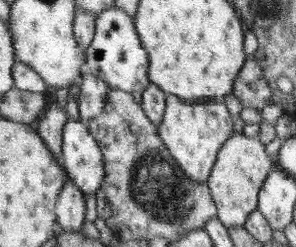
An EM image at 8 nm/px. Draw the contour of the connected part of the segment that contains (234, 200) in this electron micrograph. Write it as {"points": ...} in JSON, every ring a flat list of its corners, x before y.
{"points":[[232,135,219,152,218,160,206,184,215,200,218,217,226,228,243,226,248,214,255,212,260,186,263,186,262,182,267,180,270,166,272,166,270,158,266,156,262,144,256,140,256,137,246,138,244,135]]}

